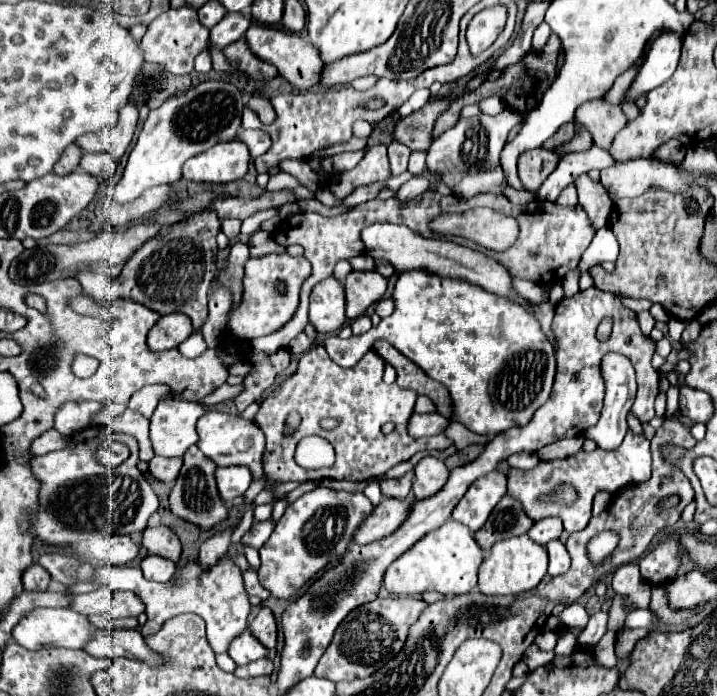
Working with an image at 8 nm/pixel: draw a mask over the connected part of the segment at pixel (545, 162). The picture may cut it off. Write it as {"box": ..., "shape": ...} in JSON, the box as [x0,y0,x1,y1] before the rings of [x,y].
{"box":[518,149,562,191],"shape":[[[530,149],[524,151],[518,159],[520,159],[520,181],[524,189],[538,191],[540,185],[546,181],[546,177],[558,167],[562,155],[546,149]]]}

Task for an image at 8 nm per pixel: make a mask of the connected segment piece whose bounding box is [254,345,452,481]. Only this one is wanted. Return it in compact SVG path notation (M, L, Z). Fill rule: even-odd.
M316 345L312 347L312 351L304 353L300 357L298 371L262 401L254 417L254 423L266 435L266 461L264 461L266 475L278 481L308 481L308 479L364 481L362 477L382 475L396 463L408 461L416 451L450 447L452 441L446 435L414 439L406 433L406 423L414 413L414 403L418 395L398 385L386 385L382 381L382 375L384 375L384 359L374 351L368 351L350 369L338 367L328 357L322 345ZM290 411L296 411L300 415L300 425L292 435L284 435L286 417ZM324 417L336 417L340 419L340 425L334 431L326 431L320 427L320 421ZM386 421L396 423L396 429L390 435L384 435L380 431L380 427ZM304 435L320 435L334 445L336 463L330 469L308 471L296 465L294 449Z

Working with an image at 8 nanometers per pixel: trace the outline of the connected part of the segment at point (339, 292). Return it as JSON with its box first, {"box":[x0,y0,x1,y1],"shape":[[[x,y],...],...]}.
{"box":[310,277,346,333],"shape":[[[334,277],[314,285],[310,293],[310,323],[318,333],[332,333],[346,323],[344,287]]]}

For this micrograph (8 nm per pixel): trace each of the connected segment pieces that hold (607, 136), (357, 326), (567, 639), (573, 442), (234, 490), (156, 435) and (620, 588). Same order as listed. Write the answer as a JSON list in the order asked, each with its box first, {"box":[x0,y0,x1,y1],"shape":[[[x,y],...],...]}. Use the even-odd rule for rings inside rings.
[{"box":[576,99,628,149],"shape":[[[600,99],[586,101],[580,111],[576,111],[576,117],[592,135],[594,145],[600,149],[610,149],[614,135],[628,123],[620,105],[612,105]]]},{"box":[350,315,372,335],"shape":[[[360,315],[360,317],[356,317],[356,319],[350,323],[350,327],[352,327],[352,333],[362,335],[362,333],[366,333],[366,331],[372,327],[372,321],[370,321],[368,315]]]},{"box":[554,633,578,655],"shape":[[[566,633],[566,635],[562,635],[562,637],[558,639],[558,645],[556,645],[554,653],[556,653],[556,655],[572,655],[576,649],[578,649],[576,637],[574,637],[572,633]]]},{"box":[536,436,584,459],"shape":[[[584,436],[564,438],[549,444],[536,452],[540,459],[563,459],[578,452],[584,443]]]},{"box":[216,467,252,501],"shape":[[[220,467],[216,469],[216,485],[222,501],[232,501],[242,497],[250,487],[252,475],[246,467]]]},{"box":[150,397,206,457],"shape":[[[178,397],[158,403],[158,407],[150,419],[150,439],[152,439],[154,453],[164,455],[164,457],[182,457],[188,451],[188,447],[198,443],[196,421],[204,411],[206,411],[204,405],[182,401]]]},{"box":[612,565,650,609],"shape":[[[622,565],[616,569],[612,587],[616,593],[622,593],[628,597],[628,605],[636,609],[648,609],[650,603],[650,585],[642,579],[638,565]]]}]

